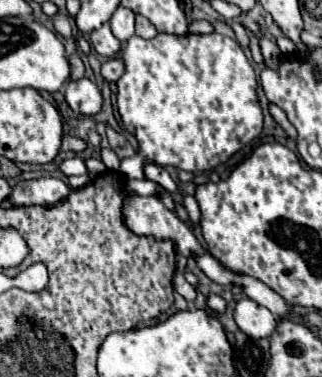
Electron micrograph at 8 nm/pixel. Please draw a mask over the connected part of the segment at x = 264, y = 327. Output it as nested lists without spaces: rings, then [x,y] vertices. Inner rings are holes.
[[[243,297],[237,301],[237,307],[234,310],[234,320],[241,331],[245,335],[249,335],[251,339],[263,339],[263,337],[271,337],[273,329],[277,327],[277,321],[273,317],[273,313],[261,305],[257,305],[255,301]]]

